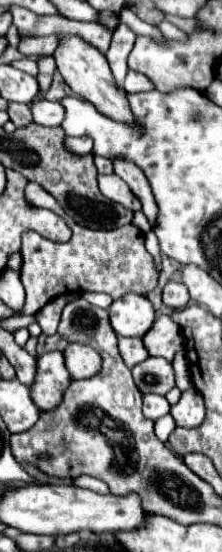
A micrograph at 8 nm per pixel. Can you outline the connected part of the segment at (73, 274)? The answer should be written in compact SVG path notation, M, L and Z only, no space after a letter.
M28 182L26 186L26 200L28 202L38 202L38 206L48 208L56 214L60 214L66 224L72 230L72 238L64 244L52 242L36 232L26 232L22 236L22 284L26 288L26 306L22 314L36 314L44 304L48 304L52 298L68 292L106 292L114 300L136 292L136 294L146 294L156 288L158 284L158 270L154 264L154 258L148 254L144 248L144 234L128 224L116 230L92 230L76 224L46 192L40 184Z

